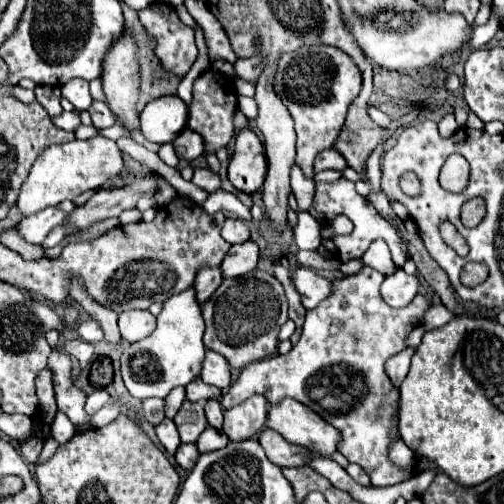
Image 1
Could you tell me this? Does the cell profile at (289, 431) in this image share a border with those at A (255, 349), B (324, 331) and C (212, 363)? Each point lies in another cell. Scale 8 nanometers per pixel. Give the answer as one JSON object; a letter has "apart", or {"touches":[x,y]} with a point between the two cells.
{"A":"apart","B":{"touches":[313,411]},"C":"apart"}

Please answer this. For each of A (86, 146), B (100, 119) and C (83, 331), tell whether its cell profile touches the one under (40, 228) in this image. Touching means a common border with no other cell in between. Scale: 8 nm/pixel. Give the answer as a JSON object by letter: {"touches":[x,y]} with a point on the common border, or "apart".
{"A":{"touches":[41,210]},"B":"apart","C":"apart"}

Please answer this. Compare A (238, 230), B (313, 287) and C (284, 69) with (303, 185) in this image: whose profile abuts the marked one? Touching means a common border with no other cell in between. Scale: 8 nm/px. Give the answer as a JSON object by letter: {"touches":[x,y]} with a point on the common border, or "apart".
{"A":"apart","B":"apart","C":{"touches":[303,172]}}

